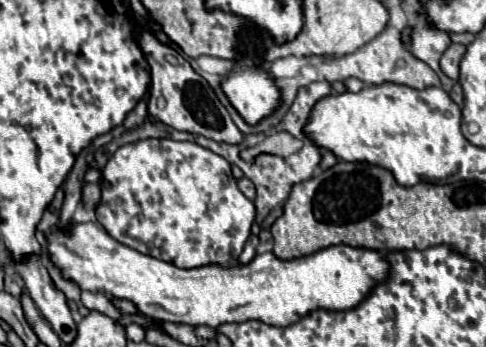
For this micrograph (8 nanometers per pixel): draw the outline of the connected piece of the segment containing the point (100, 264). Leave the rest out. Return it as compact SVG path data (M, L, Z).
M93 222L77 224L71 232L53 228L47 234L47 242L51 260L61 268L63 276L75 280L81 290L127 298L139 308L139 312L155 320L211 328L225 322L245 320L289 326L317 308L349 310L357 306L377 282L385 280L389 272L389 264L381 252L359 250L343 244L289 262L265 252L257 254L245 266L203 266L183 270L169 262L139 254L111 238Z

